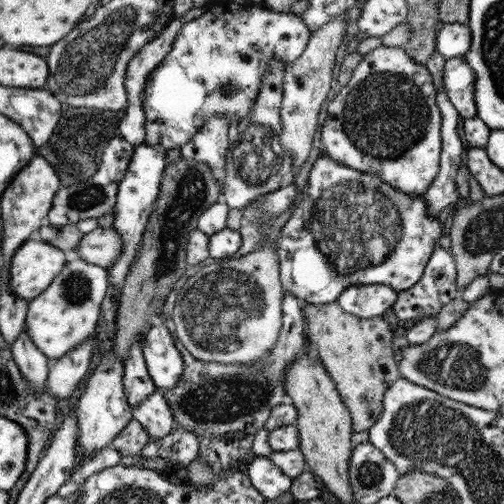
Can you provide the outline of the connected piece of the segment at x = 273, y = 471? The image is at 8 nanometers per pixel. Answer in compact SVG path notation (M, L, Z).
M255 457L246 466L246 471L252 483L266 498L275 499L288 492L293 486L293 479L289 478L281 468L272 463L267 457Z

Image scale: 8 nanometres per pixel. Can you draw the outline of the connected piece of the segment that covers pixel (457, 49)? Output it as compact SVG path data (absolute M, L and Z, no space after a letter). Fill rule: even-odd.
M445 23L437 31L435 48L446 60L464 57L470 51L471 30L466 23Z

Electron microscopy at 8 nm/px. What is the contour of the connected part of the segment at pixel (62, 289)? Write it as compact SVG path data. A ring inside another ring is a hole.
M84 259L68 261L49 288L29 302L25 329L30 333L34 345L46 355L48 361L52 362L66 355L94 333L100 318L100 304L106 296L108 286L106 269Z

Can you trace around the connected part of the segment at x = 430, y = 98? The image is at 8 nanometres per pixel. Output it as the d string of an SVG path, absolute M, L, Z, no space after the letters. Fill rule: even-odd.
M380 45L361 56L348 84L329 103L320 139L322 154L354 170L374 174L399 192L422 196L439 171L442 150L440 126L442 115L436 104L436 88L430 71L424 64L410 59L403 47Z

